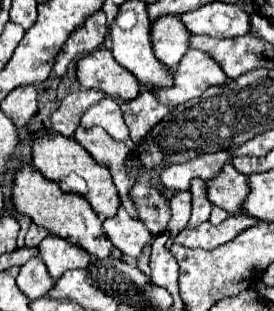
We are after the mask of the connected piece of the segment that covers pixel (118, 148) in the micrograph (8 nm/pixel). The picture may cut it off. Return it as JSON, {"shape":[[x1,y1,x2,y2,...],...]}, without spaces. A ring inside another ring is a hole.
{"shape":[[77,126,75,134,73,134,73,140,77,140,99,164,107,166,111,176,113,176,113,184,117,186,119,190,119,196,121,196,121,206,131,214,131,216,137,216,135,214,135,208,133,208,133,202,127,198,127,192,129,188,135,184,137,178,131,178,127,176,125,172,125,160,131,156,131,148,125,144,125,142,117,142,113,140,107,132,103,132,101,128,83,128,83,126]]}

